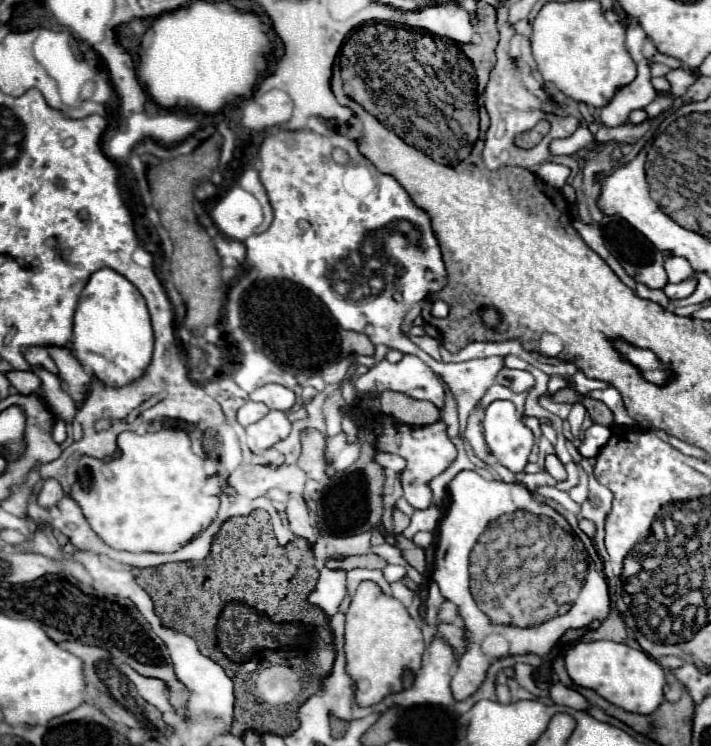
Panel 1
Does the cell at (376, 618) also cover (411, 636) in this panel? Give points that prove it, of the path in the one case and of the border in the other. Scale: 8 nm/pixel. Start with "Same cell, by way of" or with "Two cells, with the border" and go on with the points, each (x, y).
Same cell, by way of (393, 634)

